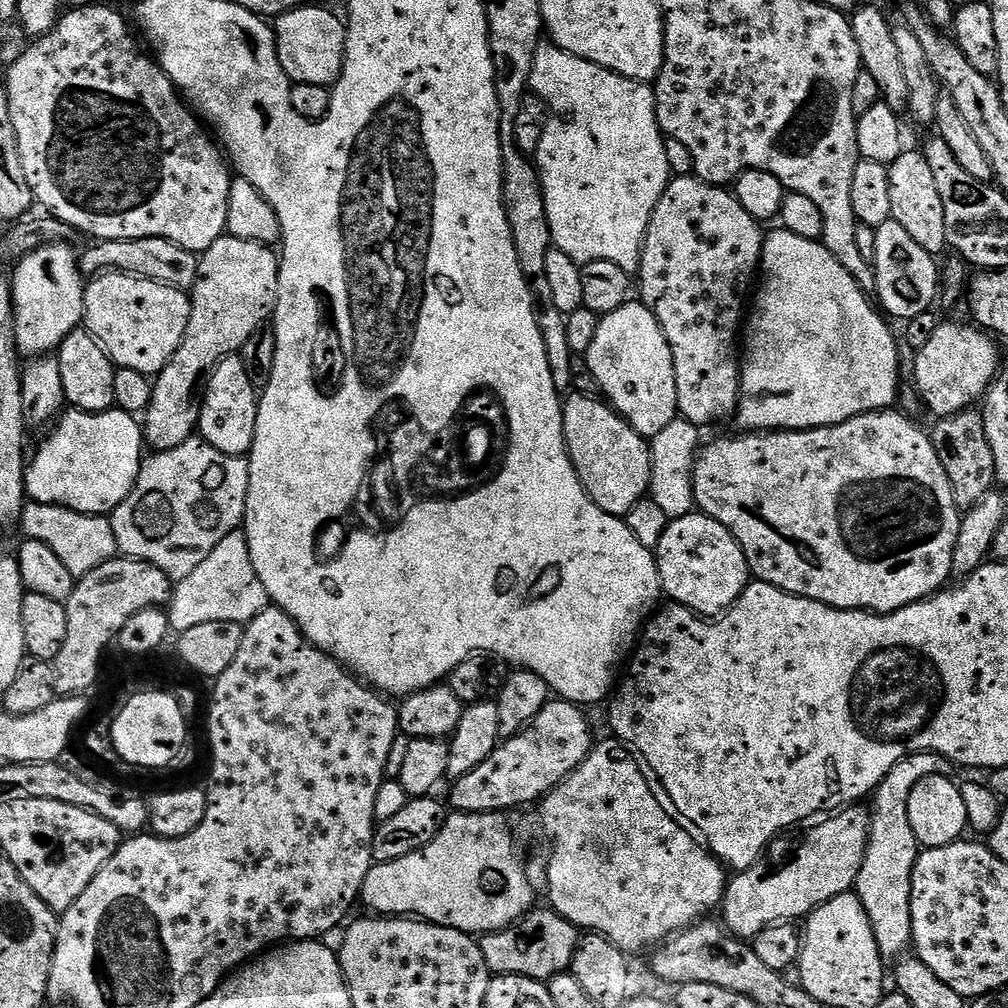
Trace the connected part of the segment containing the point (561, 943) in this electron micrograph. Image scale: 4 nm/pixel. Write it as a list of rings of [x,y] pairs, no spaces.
[[[537,907],[509,928],[503,928],[500,932],[486,932],[479,937],[482,958],[486,958],[489,973],[497,976],[525,976],[547,982],[556,976],[565,975],[571,969],[576,948],[582,939],[581,933],[570,921],[552,911],[551,907],[543,907]]]

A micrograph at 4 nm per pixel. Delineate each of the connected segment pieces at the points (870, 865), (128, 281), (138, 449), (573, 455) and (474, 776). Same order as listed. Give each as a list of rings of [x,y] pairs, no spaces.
[[[919,752],[902,758],[882,778],[870,800],[872,825],[868,835],[868,849],[862,862],[862,870],[858,870],[855,893],[866,906],[866,914],[870,918],[870,926],[874,930],[874,942],[878,942],[878,950],[885,961],[896,962],[912,948],[912,923],[910,922],[910,898],[912,897],[912,871],[916,865],[916,857],[922,849],[920,843],[913,838],[910,830],[910,790],[922,782],[922,778],[931,776],[952,776],[954,765],[942,754]]]
[[[105,270],[99,276],[89,279],[84,289],[84,319],[92,337],[104,347],[113,364],[117,368],[138,370],[138,374],[149,378],[155,377],[174,358],[182,338],[186,334],[186,326],[190,322],[192,301],[189,293],[180,292],[160,284],[157,280],[142,280],[127,272]]]
[[[68,410],[55,421],[48,434],[36,453],[33,456],[31,453],[24,470],[27,499],[58,504],[84,515],[111,514],[135,486],[141,461],[146,456],[141,421],[133,413],[119,410]]]
[[[569,395],[563,401],[564,441],[574,470],[589,498],[606,514],[627,517],[636,503],[649,495],[651,450],[645,437],[624,421],[603,399]]]
[[[559,698],[549,699],[546,706],[527,724],[517,736],[507,737],[496,745],[494,754],[482,762],[482,766],[474,766],[470,774],[458,778],[451,785],[451,807],[457,812],[502,812],[511,813],[511,808],[520,808],[523,804],[535,805],[544,799],[549,792],[553,792],[575,768],[580,768],[582,762],[591,754],[594,747],[592,740],[592,728],[584,717],[585,709],[579,704],[572,704],[569,700]]]

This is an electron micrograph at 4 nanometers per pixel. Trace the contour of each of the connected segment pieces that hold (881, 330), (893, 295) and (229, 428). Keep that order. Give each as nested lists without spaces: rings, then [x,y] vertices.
[[[769,231],[764,237],[764,257],[760,259],[760,272],[762,275],[759,277],[758,287],[755,289],[754,299],[751,301],[750,311],[746,316],[746,327],[742,332],[740,401],[737,402],[734,413],[734,420],[744,427],[741,429],[745,433],[773,430],[801,432],[807,428],[829,428],[855,416],[865,416],[868,412],[882,412],[891,409],[897,403],[898,393],[902,388],[900,385],[900,348],[896,345],[896,336],[888,329],[887,322],[889,321],[881,315],[877,305],[873,301],[873,305],[868,301],[871,300],[869,293],[860,289],[858,282],[854,282],[852,275],[841,266],[838,258],[834,258],[834,254],[830,254],[830,250],[826,250],[823,242],[798,238],[798,234],[793,232]]]
[[[887,220],[881,228],[876,229],[875,295],[880,296],[879,307],[889,317],[897,316],[900,320],[912,320],[915,316],[922,315],[938,300],[942,276],[936,263],[929,252],[922,250],[922,246],[918,246],[918,242],[914,242],[914,238],[910,238],[910,234],[906,234],[906,230],[898,226],[898,222]]]
[[[230,355],[208,377],[202,393],[199,435],[222,454],[247,457],[252,451],[259,409],[258,390],[246,375],[246,366],[239,355]]]

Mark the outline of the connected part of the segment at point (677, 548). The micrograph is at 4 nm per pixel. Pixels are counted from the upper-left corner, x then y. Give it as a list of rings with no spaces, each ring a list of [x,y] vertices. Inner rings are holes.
[[[699,510],[692,511],[688,516],[671,521],[662,534],[662,542],[654,549],[656,565],[660,571],[660,587],[669,601],[686,606],[700,618],[716,618],[728,611],[732,603],[744,592],[750,583],[750,573],[746,554],[742,554],[742,546],[722,526],[722,522],[714,522],[714,518],[705,516]]]

